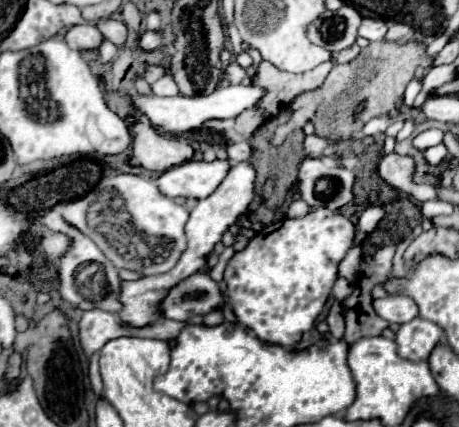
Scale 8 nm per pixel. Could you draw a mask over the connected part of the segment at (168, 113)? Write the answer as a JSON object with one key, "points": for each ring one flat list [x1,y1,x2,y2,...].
{"points":[[221,85,215,89,215,93,203,97,157,97,157,95,141,95,141,93,131,93,131,103,133,109,141,115,145,115,151,125,169,135,181,135,185,131,201,127,207,119,229,119,237,117,241,111,253,107,259,99,263,97,261,87,251,87,251,85]]}

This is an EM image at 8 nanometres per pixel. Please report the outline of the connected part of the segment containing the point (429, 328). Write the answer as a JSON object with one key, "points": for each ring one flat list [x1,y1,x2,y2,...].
{"points":[[415,317,409,323,403,323,395,335,397,353,409,361,423,361,429,357,433,347,441,341,443,331,433,321]]}

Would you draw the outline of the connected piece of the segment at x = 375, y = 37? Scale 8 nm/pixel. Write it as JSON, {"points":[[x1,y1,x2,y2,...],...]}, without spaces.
{"points":[[381,17,364,18,358,29,358,36,365,37,371,42,381,41,385,33,387,33,387,27,385,27,385,20]]}

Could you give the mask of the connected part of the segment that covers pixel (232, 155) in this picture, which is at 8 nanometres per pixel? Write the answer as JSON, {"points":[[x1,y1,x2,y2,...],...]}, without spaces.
{"points":[[227,141,227,143,223,143,223,149,229,153,229,159,235,163,247,161,251,157,249,141]]}

